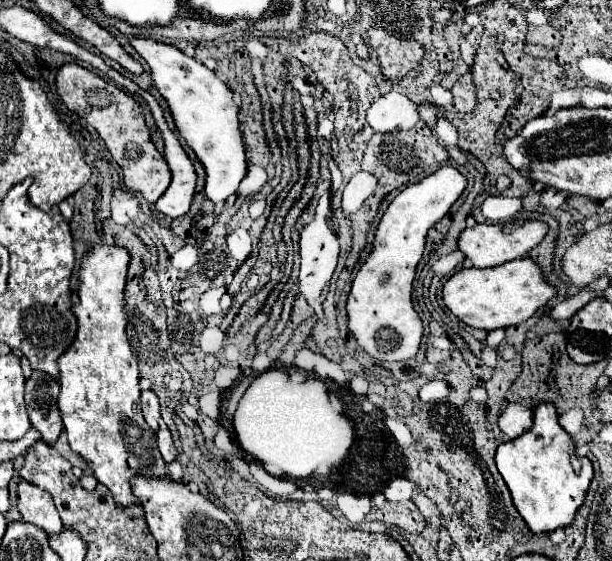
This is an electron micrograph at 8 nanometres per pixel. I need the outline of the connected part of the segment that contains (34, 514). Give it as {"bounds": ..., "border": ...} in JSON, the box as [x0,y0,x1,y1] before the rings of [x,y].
{"bounds":[17,480,63,534],"border":[[[25,480],[19,482],[17,508],[23,520],[41,526],[43,530],[47,530],[47,534],[55,534],[63,528],[59,512],[51,500],[51,494],[35,484],[27,484]]]}

